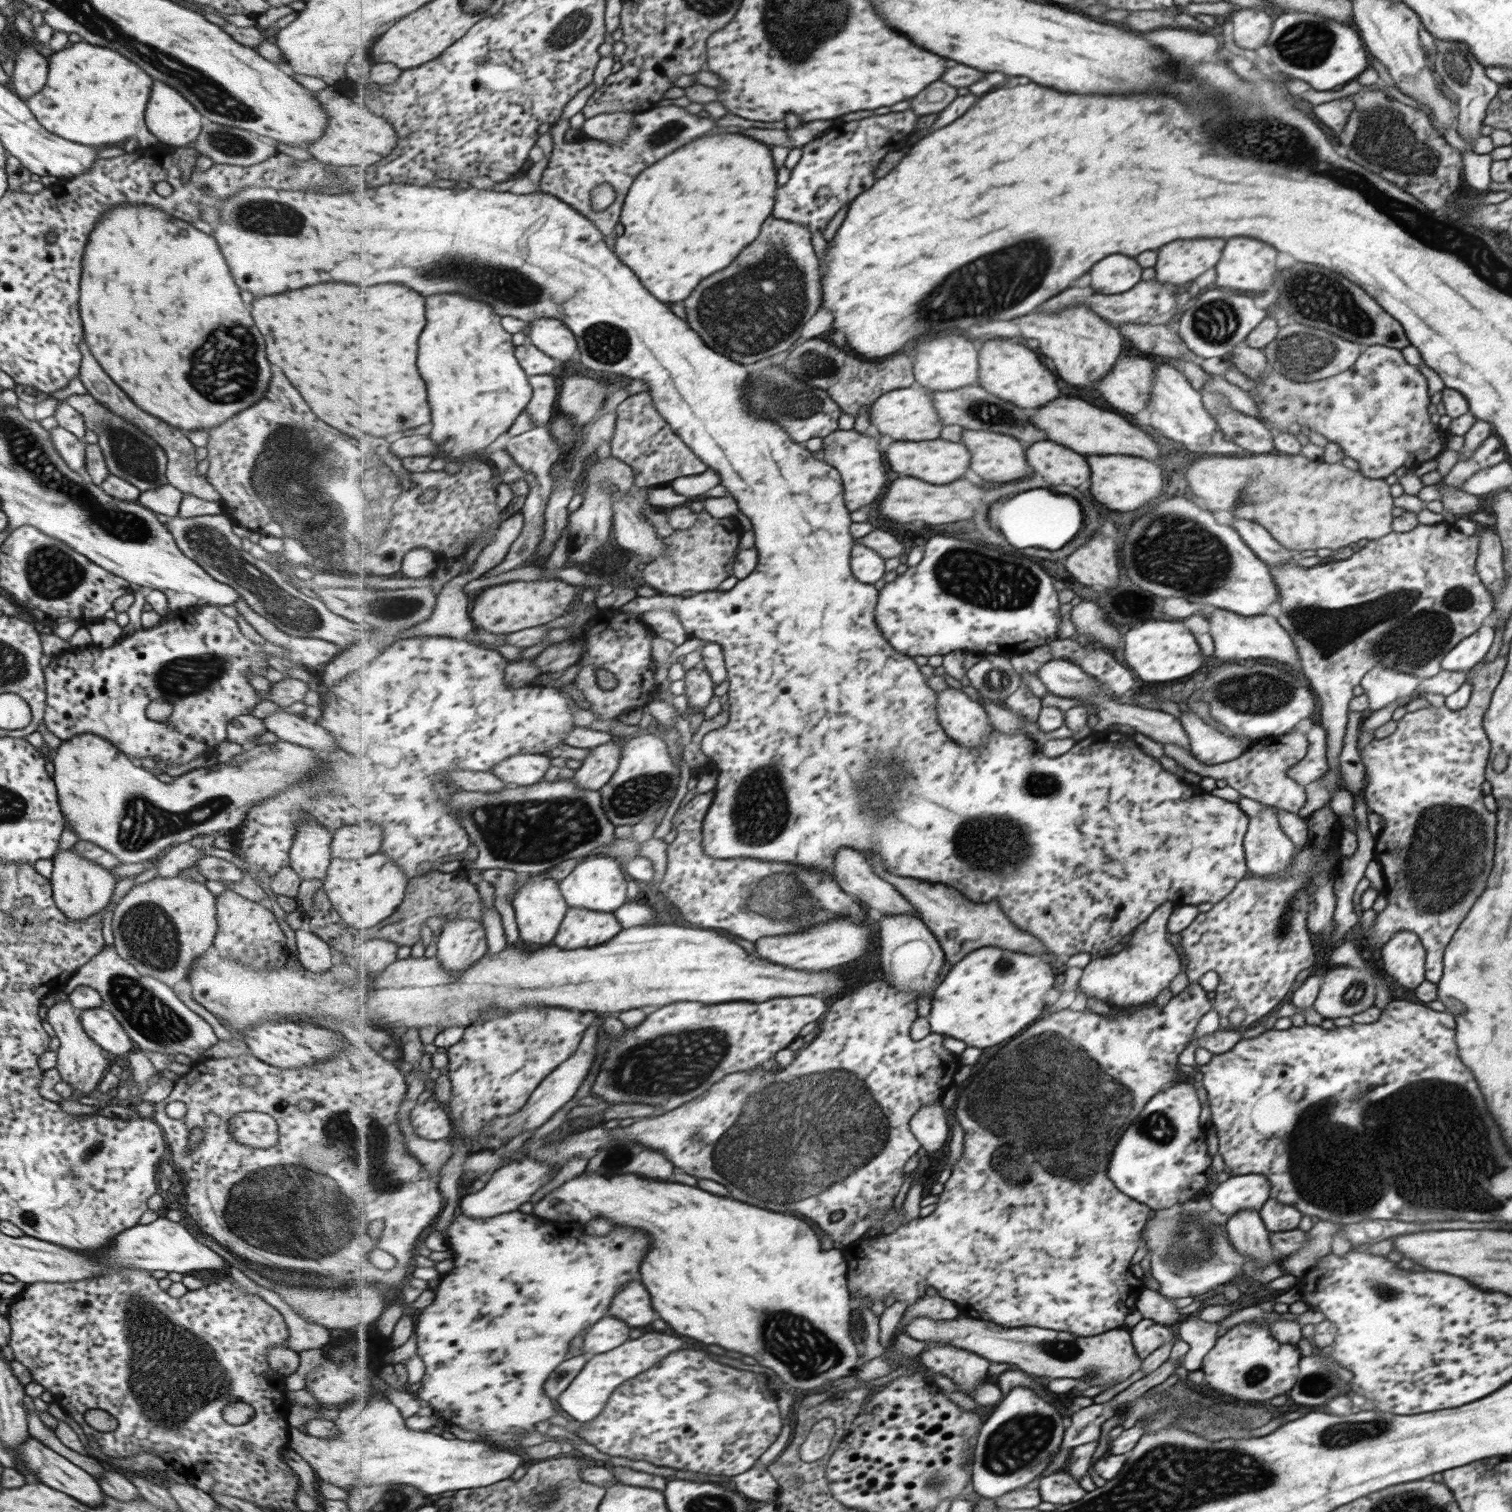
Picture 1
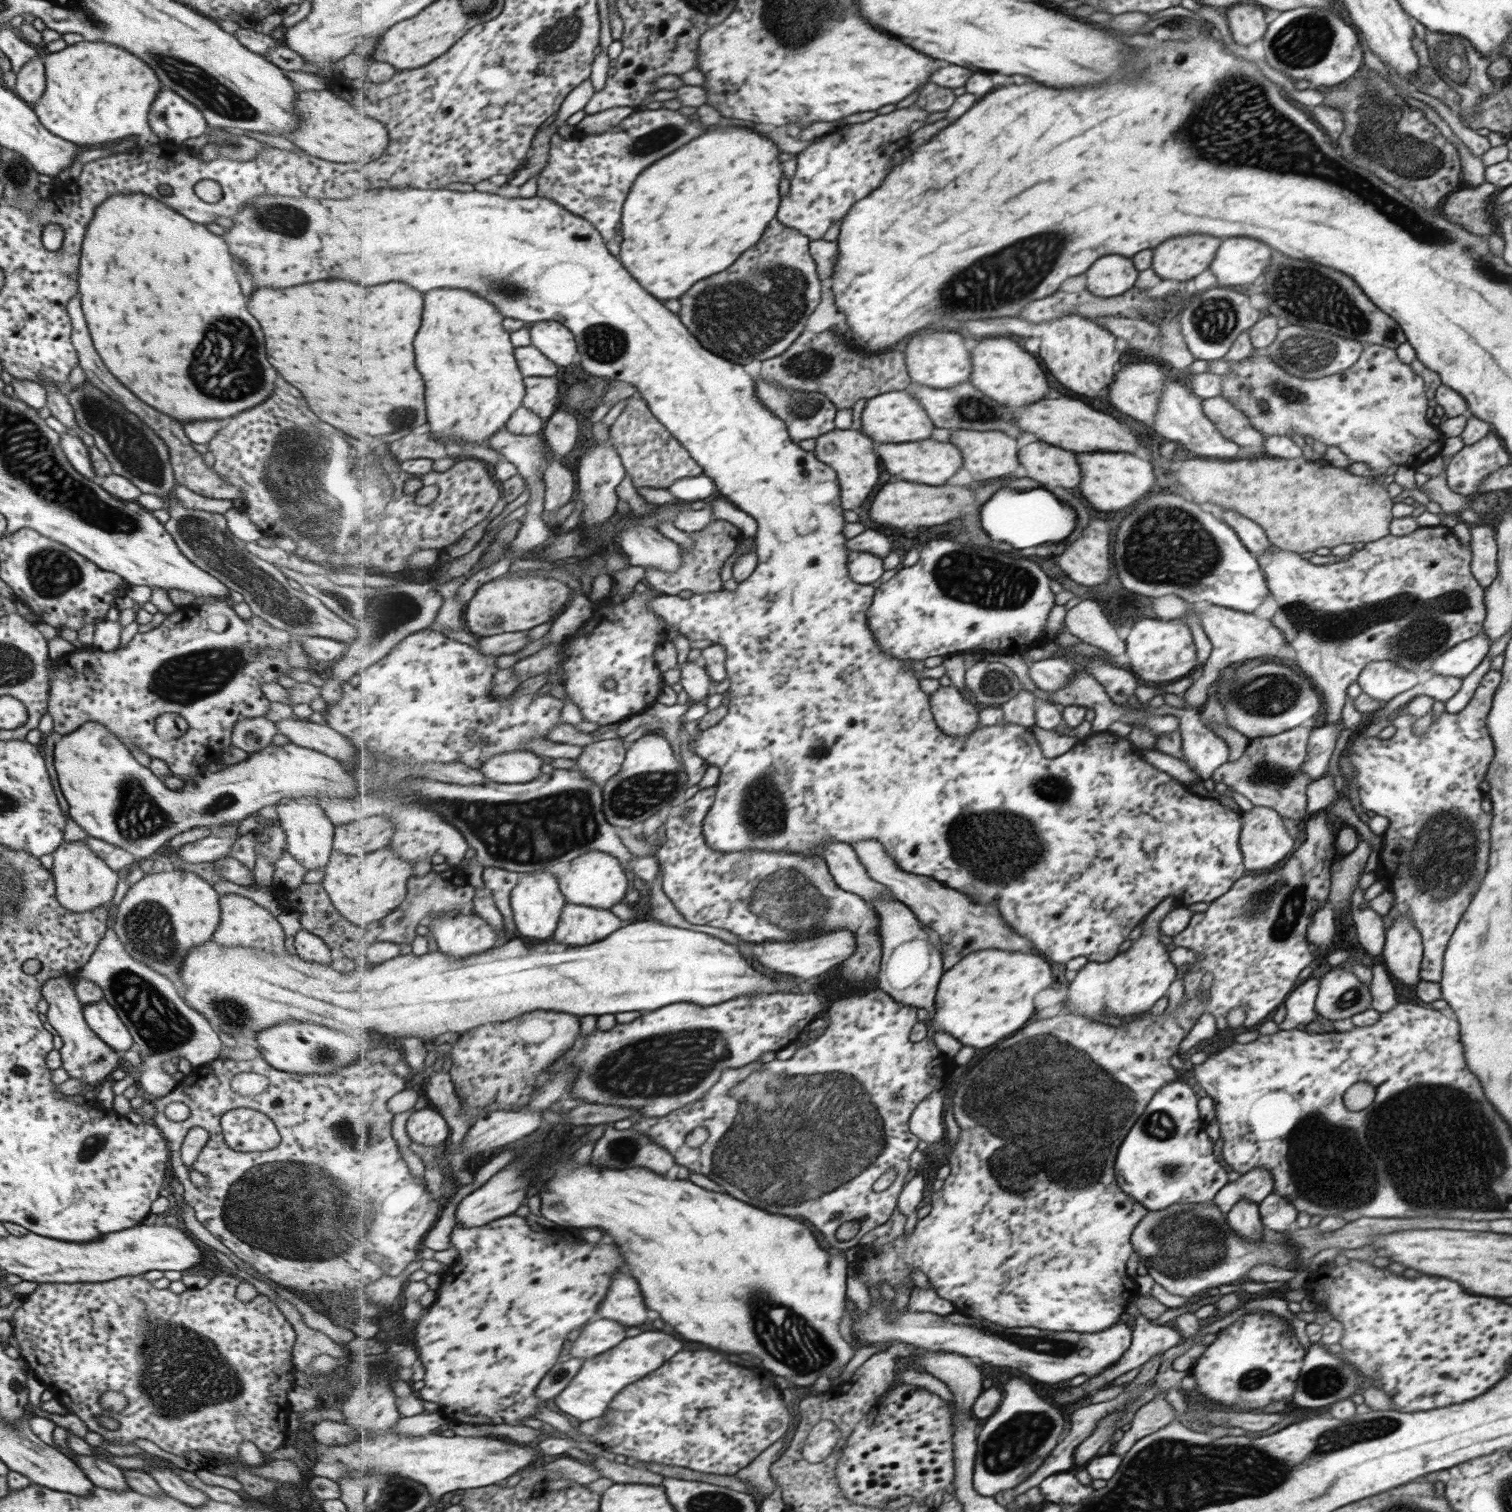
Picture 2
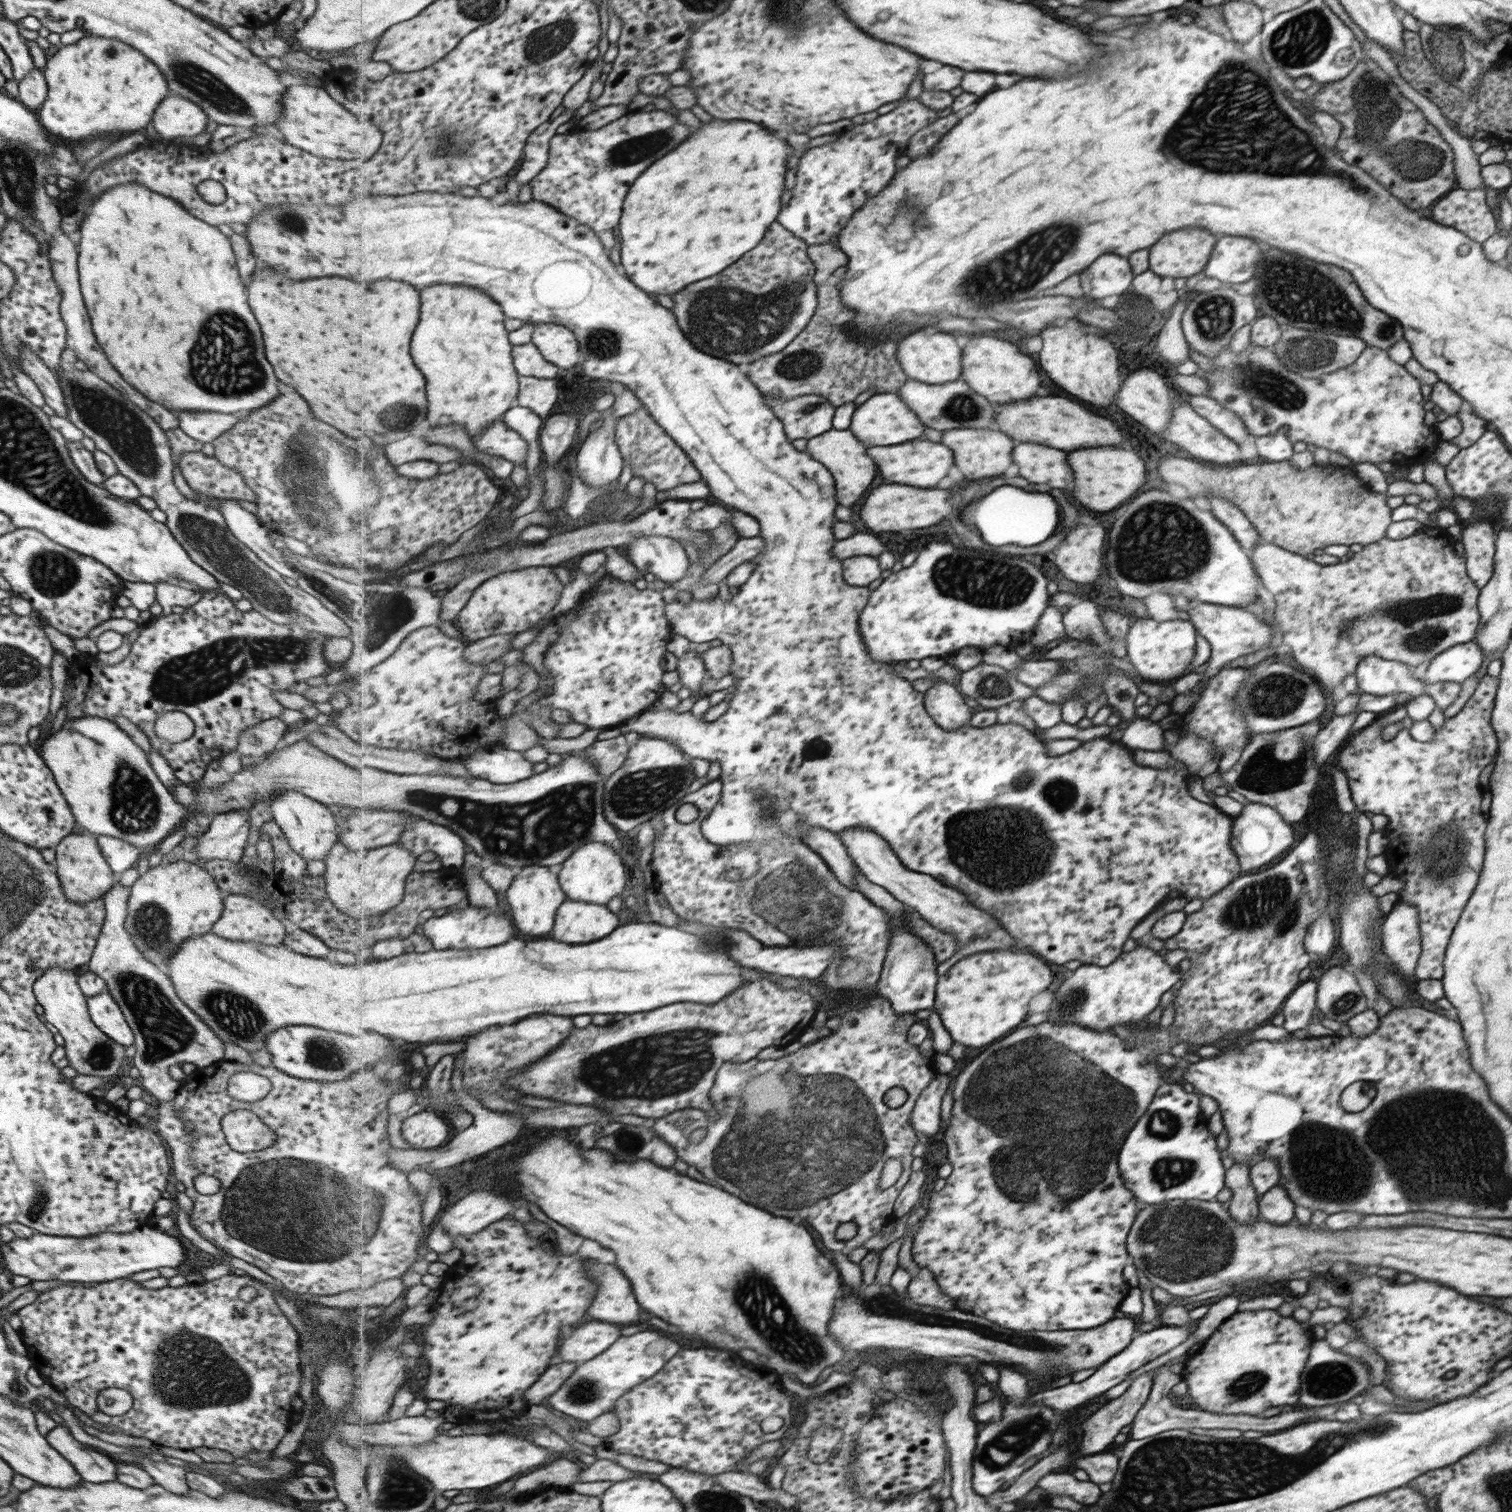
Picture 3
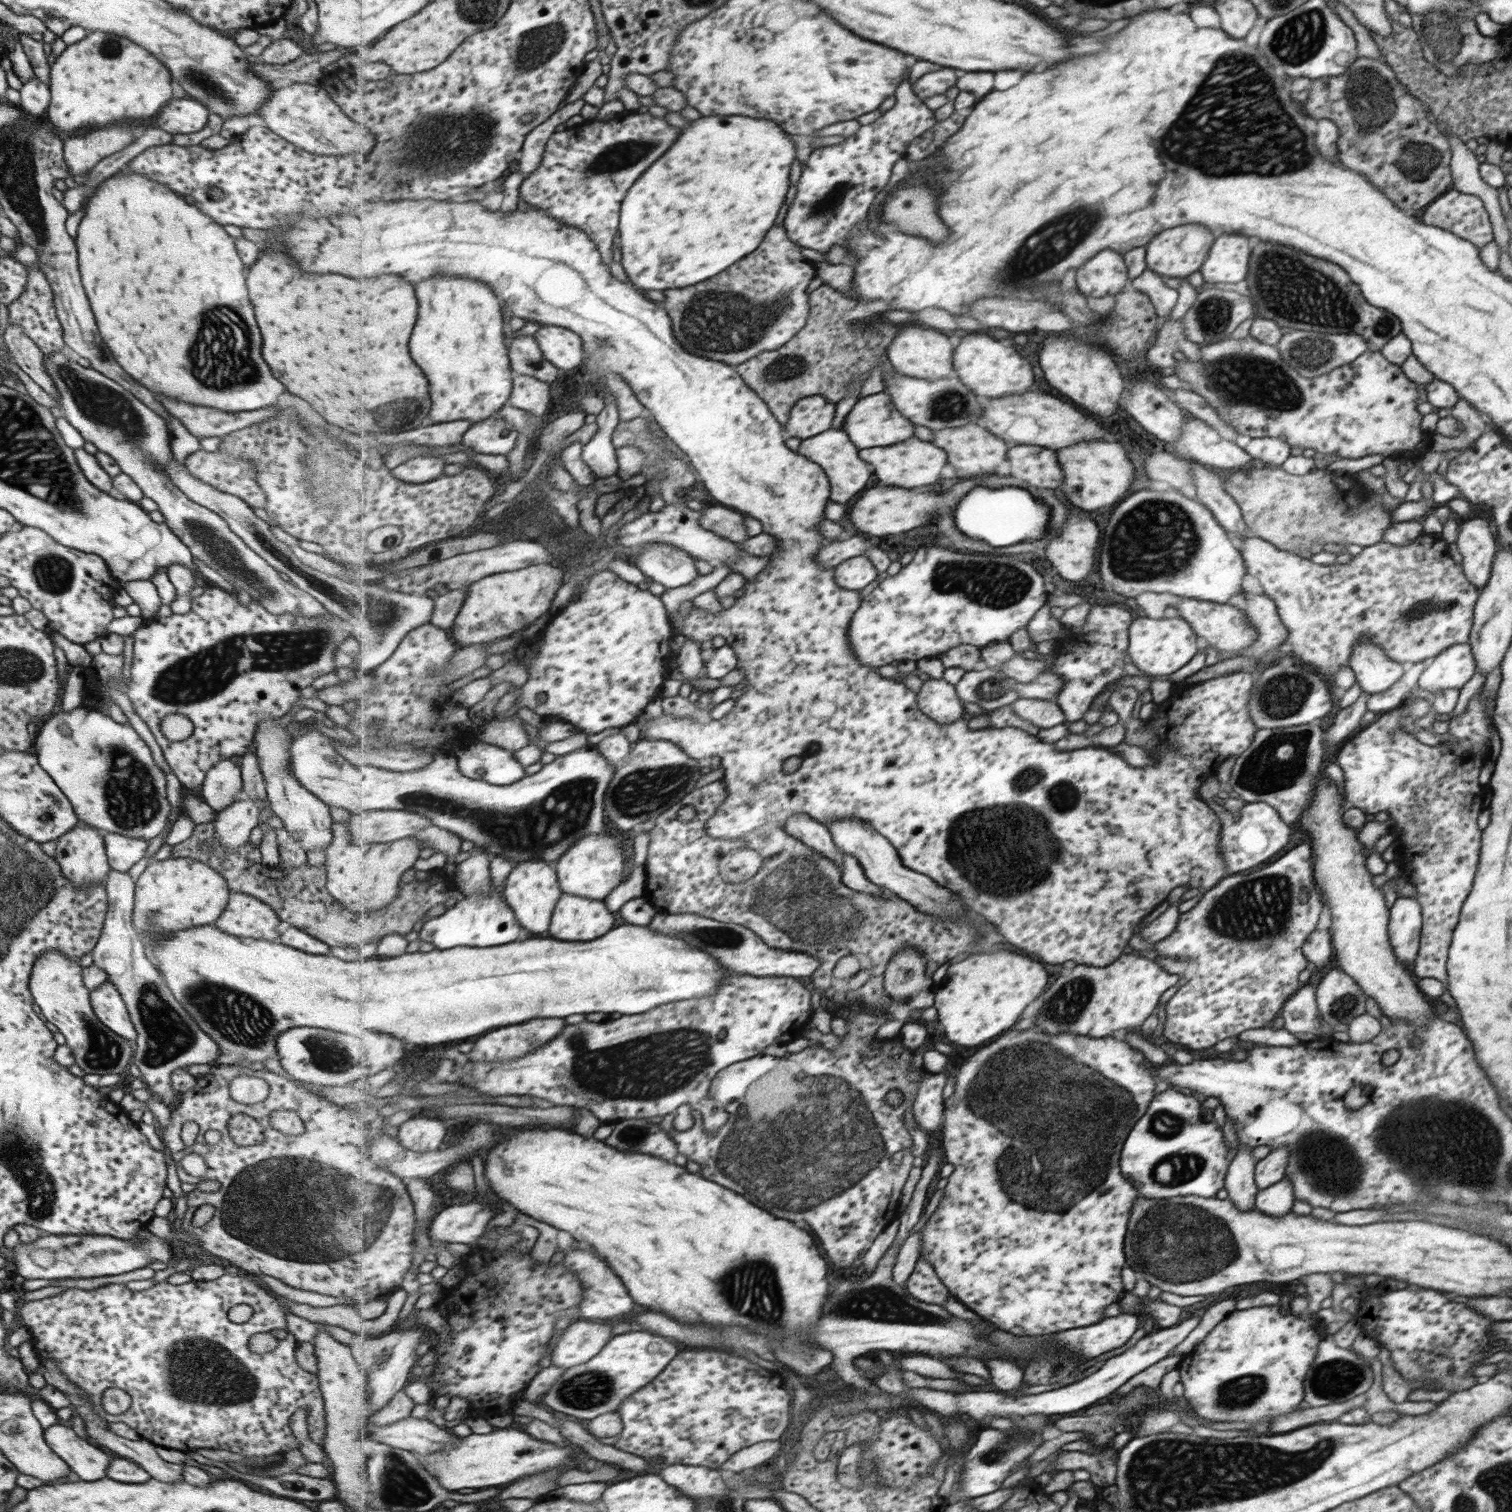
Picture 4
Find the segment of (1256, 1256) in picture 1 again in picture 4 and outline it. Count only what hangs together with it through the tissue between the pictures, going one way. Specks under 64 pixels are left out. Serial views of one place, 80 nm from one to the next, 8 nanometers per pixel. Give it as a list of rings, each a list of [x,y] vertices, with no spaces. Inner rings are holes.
[[[1239,1147],[1230,1159],[1228,1173],[1225,1174],[1227,1198],[1241,1211],[1254,1208],[1254,1196],[1258,1191],[1254,1181],[1256,1160],[1251,1155],[1252,1148]]]

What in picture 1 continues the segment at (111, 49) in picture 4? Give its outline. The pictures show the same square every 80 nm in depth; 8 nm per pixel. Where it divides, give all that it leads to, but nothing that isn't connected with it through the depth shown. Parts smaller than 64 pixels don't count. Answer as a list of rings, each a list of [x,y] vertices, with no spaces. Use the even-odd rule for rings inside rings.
[[[81,41],[68,44],[58,51],[48,52],[49,68],[43,88],[33,96],[22,99],[39,126],[50,134],[85,146],[110,145],[130,138],[139,140],[141,147],[156,146],[157,138],[148,132],[144,124],[145,107],[153,80],[137,64],[117,53],[116,50]]]

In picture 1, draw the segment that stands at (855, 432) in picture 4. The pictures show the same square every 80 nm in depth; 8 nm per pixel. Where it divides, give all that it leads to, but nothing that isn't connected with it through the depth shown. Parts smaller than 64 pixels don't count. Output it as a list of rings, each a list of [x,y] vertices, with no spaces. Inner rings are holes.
[[[915,384],[909,388],[892,390],[880,396],[870,410],[870,424],[877,426],[881,435],[890,436],[893,440],[935,440],[940,438],[944,422],[934,407],[931,390],[923,385]]]

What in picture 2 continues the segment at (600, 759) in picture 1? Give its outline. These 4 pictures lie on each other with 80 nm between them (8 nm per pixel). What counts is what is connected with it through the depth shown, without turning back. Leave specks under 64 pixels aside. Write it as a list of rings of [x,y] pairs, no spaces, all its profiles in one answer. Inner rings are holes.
[[[622,736],[616,739],[598,740],[583,748],[577,767],[587,778],[604,786],[623,767],[629,746]]]

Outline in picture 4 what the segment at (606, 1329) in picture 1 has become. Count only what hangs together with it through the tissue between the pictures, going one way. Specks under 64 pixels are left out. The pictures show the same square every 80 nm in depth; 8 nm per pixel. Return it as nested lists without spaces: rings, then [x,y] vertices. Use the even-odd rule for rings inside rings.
[[[571,1322],[557,1337],[557,1348],[550,1354],[552,1364],[565,1369],[588,1363],[611,1341],[613,1332],[607,1324]]]

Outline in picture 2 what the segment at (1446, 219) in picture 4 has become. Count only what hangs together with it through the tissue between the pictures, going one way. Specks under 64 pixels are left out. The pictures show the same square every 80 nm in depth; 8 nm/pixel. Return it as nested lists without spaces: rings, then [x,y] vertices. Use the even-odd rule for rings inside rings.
[[[1481,183],[1479,186],[1466,186],[1453,193],[1444,202],[1444,209],[1439,211],[1445,218],[1463,226],[1474,235],[1489,236],[1494,226],[1491,224],[1491,213],[1488,207],[1493,194],[1500,192],[1503,187]]]

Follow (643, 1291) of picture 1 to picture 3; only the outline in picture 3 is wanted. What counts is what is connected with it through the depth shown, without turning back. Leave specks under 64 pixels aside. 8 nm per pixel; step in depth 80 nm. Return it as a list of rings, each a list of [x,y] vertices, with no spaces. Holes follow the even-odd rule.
[[[587,1260],[585,1266],[593,1282],[601,1284],[597,1298],[589,1308],[589,1320],[633,1324],[643,1318],[643,1314],[639,1314],[641,1306],[633,1294],[633,1286],[619,1268],[597,1260]]]

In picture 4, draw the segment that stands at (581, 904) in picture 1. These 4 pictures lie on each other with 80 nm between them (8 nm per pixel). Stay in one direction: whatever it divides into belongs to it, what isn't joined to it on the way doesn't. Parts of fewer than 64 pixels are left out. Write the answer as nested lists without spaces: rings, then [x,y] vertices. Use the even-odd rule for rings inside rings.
[[[611,832],[583,837],[570,846],[556,862],[556,873],[564,892],[593,900],[605,900],[623,882],[623,872],[623,842]]]

